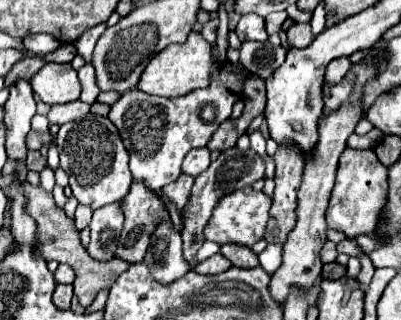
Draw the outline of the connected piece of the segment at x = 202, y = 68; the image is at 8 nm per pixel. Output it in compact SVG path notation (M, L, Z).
M192 31L182 45L170 45L162 49L144 69L138 89L152 93L152 95L164 95L164 97L176 97L186 95L194 89L208 87L210 85L210 71L214 69L212 61L212 45L202 37L202 33Z

